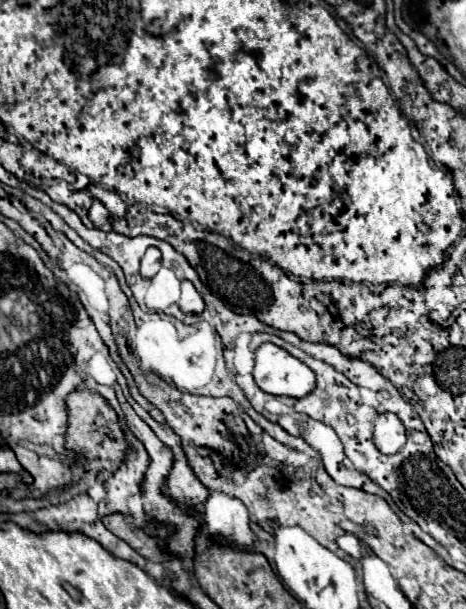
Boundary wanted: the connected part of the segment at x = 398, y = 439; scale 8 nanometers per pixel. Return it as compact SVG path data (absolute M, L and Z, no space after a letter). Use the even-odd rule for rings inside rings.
M379 414L375 418L375 432L373 432L373 440L375 446L383 452L383 454L397 454L407 440L407 432L405 426L401 424L401 420L395 414Z

